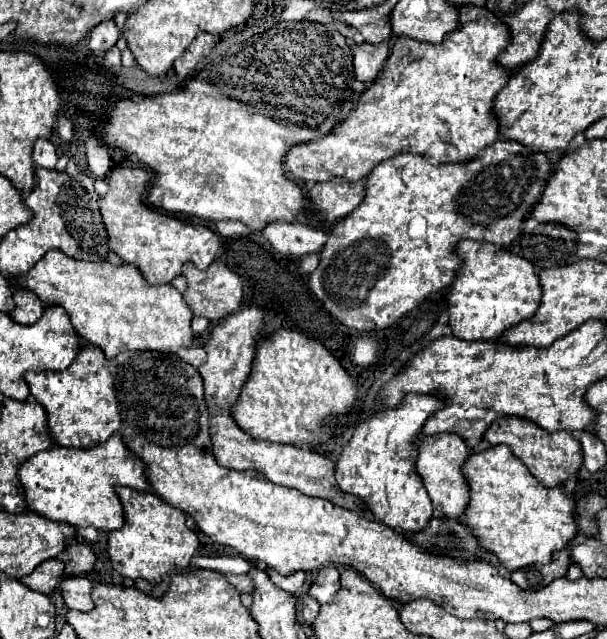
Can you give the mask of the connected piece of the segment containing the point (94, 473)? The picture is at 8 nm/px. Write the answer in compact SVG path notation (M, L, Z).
M120 433L92 449L52 447L36 453L18 471L26 489L26 503L30 509L48 519L70 523L74 527L94 525L102 531L122 529L124 509L116 493L116 485L128 485L136 491L150 491L144 461L130 453Z

